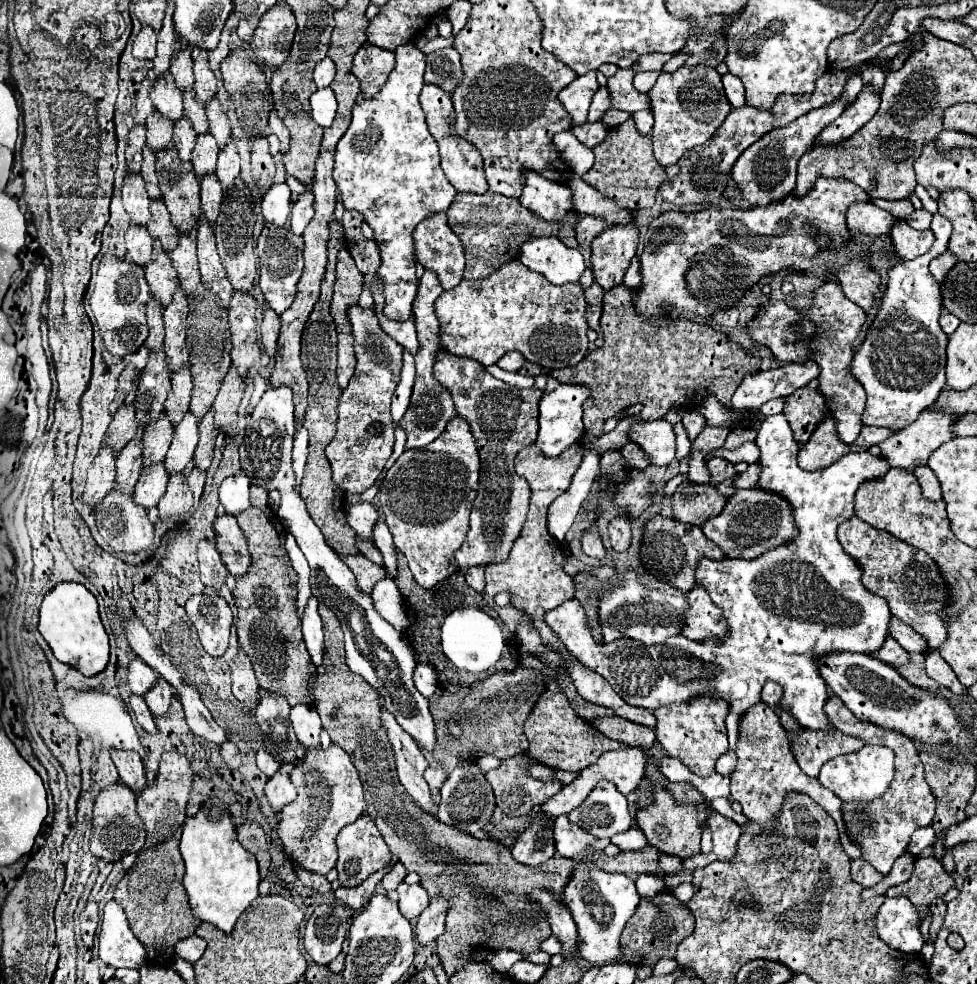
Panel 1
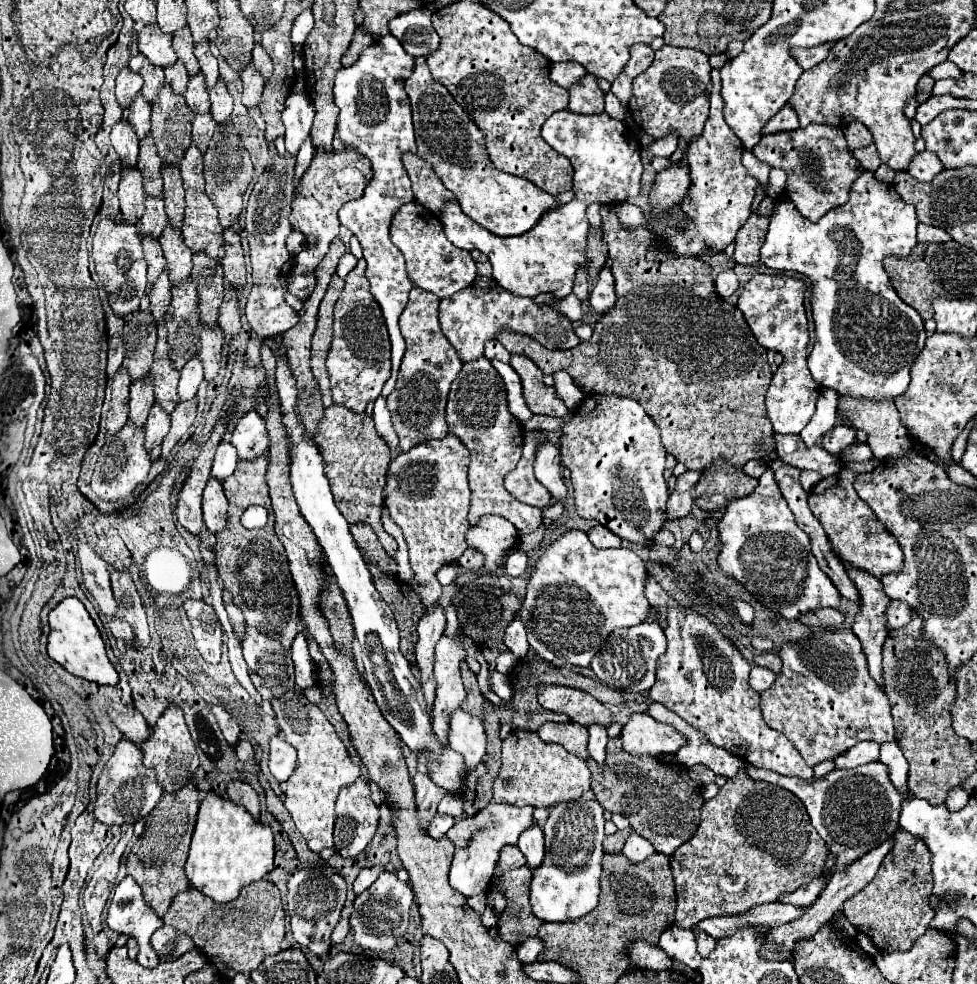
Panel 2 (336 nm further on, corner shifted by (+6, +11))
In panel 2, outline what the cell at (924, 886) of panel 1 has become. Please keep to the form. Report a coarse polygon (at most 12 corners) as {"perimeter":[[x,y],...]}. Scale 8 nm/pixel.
{"perimeter":[[898,830],[874,880],[842,906],[882,954],[934,918],[930,852]]}

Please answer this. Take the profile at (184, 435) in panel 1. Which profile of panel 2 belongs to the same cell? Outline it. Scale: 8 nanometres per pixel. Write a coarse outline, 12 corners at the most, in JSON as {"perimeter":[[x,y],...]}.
{"perimeter":[[194,356],[180,372],[180,402],[194,398],[202,362]]}

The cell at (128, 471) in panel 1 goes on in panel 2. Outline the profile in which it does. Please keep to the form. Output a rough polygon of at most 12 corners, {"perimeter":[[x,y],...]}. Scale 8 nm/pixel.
{"perimeter":[[152,376],[130,386],[128,420],[144,428],[154,404]]}

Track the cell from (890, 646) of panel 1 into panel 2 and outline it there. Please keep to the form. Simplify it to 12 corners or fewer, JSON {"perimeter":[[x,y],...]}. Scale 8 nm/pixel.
{"perimeter":[[834,608],[802,614],[800,622],[836,630],[846,616]]}

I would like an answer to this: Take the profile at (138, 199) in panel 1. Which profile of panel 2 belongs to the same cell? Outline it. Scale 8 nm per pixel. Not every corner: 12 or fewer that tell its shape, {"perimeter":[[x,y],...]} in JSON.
{"perimeter":[[128,122],[112,128],[112,146],[124,168],[138,164],[138,136]]}

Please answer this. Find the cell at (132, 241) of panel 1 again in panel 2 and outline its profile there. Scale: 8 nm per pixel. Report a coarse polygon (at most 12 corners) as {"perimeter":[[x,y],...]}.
{"perimeter":[[124,168],[120,212],[136,224],[144,216],[142,174]]}

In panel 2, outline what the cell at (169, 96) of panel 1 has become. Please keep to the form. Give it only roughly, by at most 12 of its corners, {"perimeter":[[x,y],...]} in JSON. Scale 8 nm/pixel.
{"perimeter":[[156,24],[138,32],[138,50],[160,68],[176,64],[172,38]]}

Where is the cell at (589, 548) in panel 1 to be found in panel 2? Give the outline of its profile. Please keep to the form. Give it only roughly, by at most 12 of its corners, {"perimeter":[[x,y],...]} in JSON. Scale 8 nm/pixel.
{"perimeter":[[546,442],[538,448],[534,474],[554,502],[564,504],[560,450]]}

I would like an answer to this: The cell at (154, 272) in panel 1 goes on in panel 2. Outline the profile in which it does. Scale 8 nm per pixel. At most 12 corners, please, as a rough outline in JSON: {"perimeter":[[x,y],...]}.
{"perimeter":[[162,196],[146,198],[140,236],[158,240],[168,226]]}

